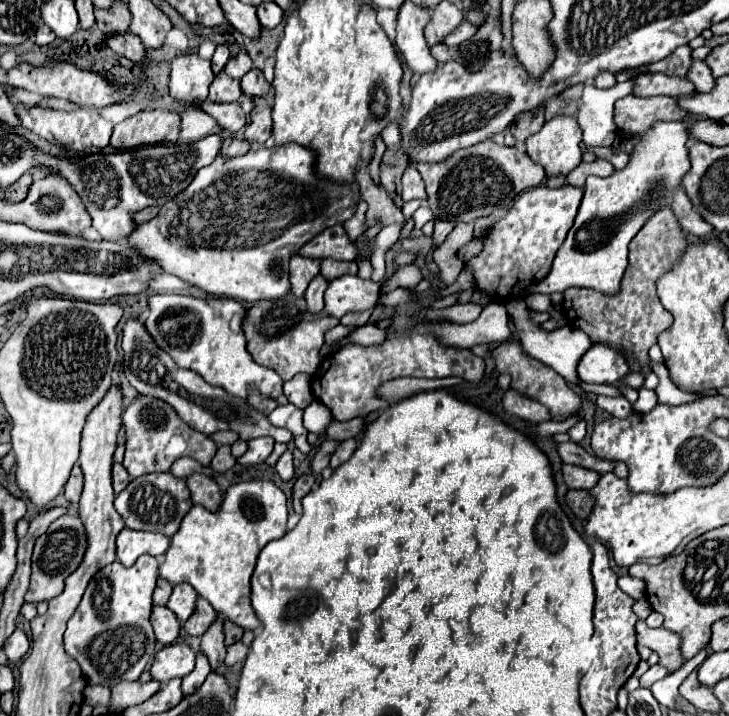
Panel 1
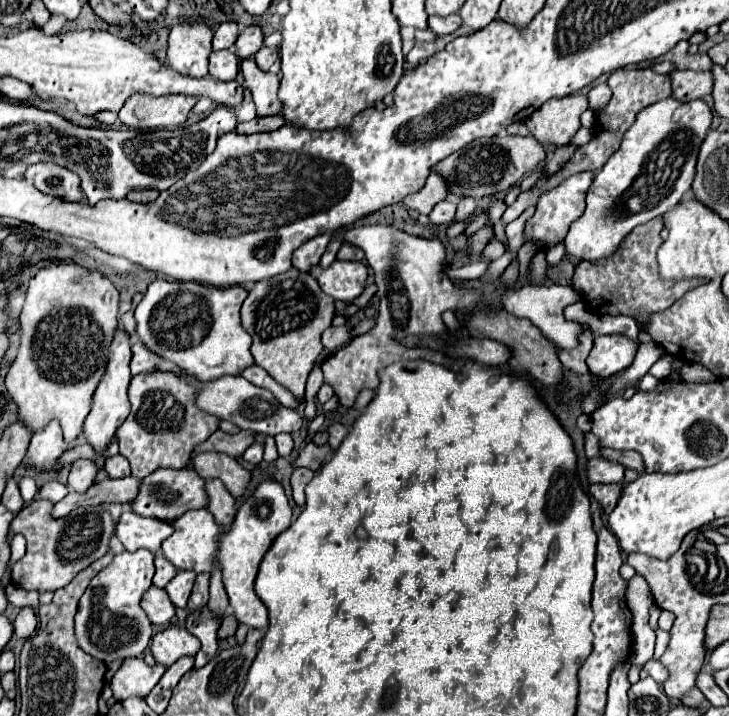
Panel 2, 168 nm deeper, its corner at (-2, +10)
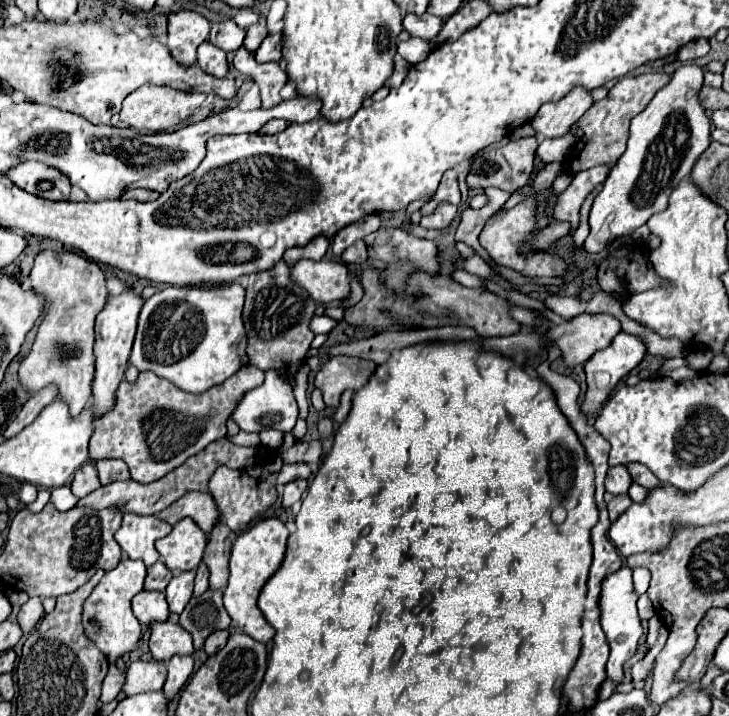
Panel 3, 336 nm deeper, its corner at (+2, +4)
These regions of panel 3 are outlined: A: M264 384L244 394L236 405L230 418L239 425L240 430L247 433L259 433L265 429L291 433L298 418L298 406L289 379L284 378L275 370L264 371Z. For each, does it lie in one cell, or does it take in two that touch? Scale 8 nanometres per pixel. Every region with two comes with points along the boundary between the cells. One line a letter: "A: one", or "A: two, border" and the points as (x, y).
A: one

